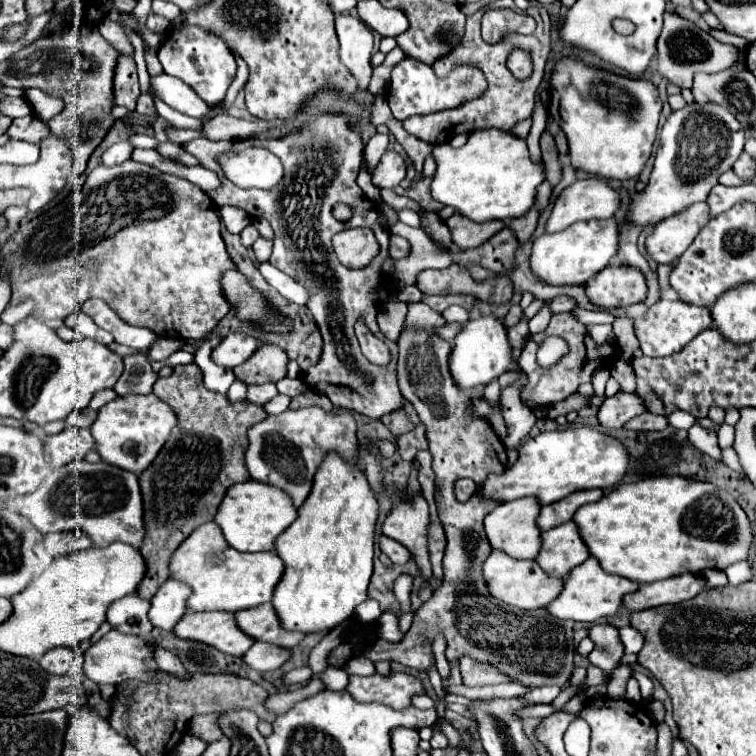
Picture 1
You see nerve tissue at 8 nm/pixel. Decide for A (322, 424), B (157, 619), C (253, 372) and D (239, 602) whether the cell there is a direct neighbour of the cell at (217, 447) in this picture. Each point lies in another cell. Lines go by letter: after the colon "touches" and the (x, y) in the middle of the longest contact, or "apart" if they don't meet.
A: touches (247, 445)
B: touches (157, 589)
C: apart
D: touches (181, 543)

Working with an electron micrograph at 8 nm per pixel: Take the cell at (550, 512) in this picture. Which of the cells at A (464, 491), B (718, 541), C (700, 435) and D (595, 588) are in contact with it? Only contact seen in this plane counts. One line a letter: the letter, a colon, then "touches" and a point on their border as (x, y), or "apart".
A: apart
B: touches (587, 503)
C: apart
D: apart

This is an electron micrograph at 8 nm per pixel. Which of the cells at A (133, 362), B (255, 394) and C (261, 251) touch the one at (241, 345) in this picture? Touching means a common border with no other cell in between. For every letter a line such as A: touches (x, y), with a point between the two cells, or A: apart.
A: apart
B: apart
C: apart

